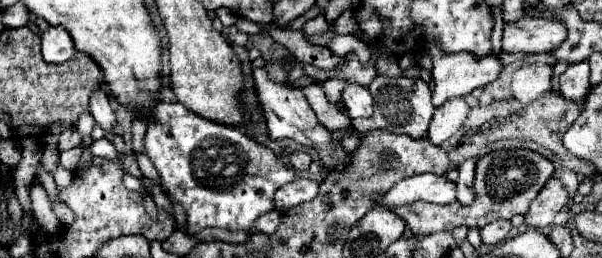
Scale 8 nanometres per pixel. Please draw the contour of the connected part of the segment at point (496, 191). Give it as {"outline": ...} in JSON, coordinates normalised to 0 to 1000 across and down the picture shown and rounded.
{"outline":[[[827,578],[797,609],[791,632],[791,702],[787,702],[791,779],[784,795],[771,802],[761,779],[748,795],[721,795],[721,787],[694,779],[688,795],[664,795],[661,810],[648,810],[648,818],[668,841],[674,857],[674,880],[694,911],[751,895],[754,880],[764,872],[804,880],[821,849],[850,849],[860,826],[870,833],[917,671],[920,671],[920,640],[897,593],[887,593],[880,578]]]}

